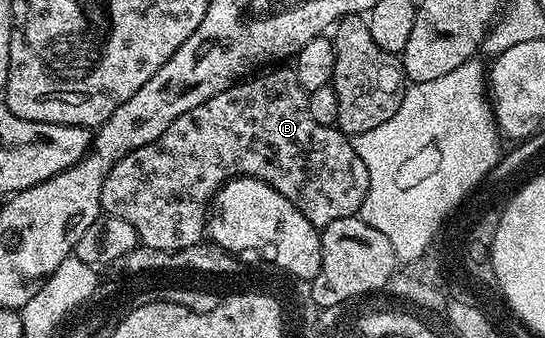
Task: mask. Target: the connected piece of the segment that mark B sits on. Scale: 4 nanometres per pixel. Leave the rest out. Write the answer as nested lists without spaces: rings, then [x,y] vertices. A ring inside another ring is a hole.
[[[295,70],[272,71],[269,75],[259,75],[245,78],[243,81],[235,83],[233,87],[227,87],[222,93],[210,97],[210,101],[202,101],[202,105],[198,105],[198,109],[190,109],[190,113],[182,113],[182,117],[178,117],[178,121],[174,121],[174,125],[170,125],[170,129],[166,129],[166,133],[162,133],[162,137],[158,137],[158,141],[154,141],[150,145],[142,145],[142,149],[134,149],[134,153],[122,157],[122,161],[113,165],[102,185],[100,205],[103,214],[122,217],[122,221],[130,221],[130,225],[134,225],[136,230],[137,240],[145,247],[159,251],[181,251],[188,246],[199,244],[205,238],[212,198],[220,192],[220,188],[228,180],[239,179],[241,175],[245,175],[278,189],[278,193],[282,193],[282,197],[286,197],[286,201],[295,205],[298,213],[302,213],[302,217],[306,217],[306,221],[310,221],[318,229],[330,225],[330,221],[342,221],[342,217],[355,216],[368,192],[368,174],[366,165],[362,165],[362,157],[358,157],[358,153],[352,147],[352,139],[342,134],[336,127],[318,125],[318,121],[314,121],[314,117],[310,117],[308,92],[302,89]]]

